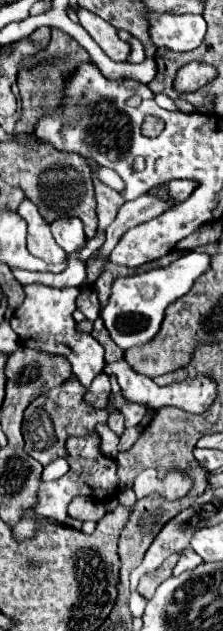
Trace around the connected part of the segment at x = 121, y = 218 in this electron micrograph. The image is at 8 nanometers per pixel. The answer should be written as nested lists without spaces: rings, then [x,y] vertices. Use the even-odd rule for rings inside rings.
[[[143,194],[143,196],[139,196],[139,198],[131,200],[131,202],[125,202],[125,204],[121,206],[121,210],[119,210],[115,222],[107,228],[107,240],[105,240],[105,244],[103,244],[97,252],[93,252],[93,256],[95,256],[95,258],[101,258],[101,260],[103,260],[103,258],[109,258],[111,250],[115,248],[115,244],[119,242],[119,238],[121,238],[129,228],[139,226],[139,224],[143,224],[143,222],[149,222],[151,218],[155,218],[155,216],[163,214],[165,210],[169,210],[171,206],[173,206],[173,204],[161,202],[161,200],[157,200],[157,198],[149,196],[149,194]]]

